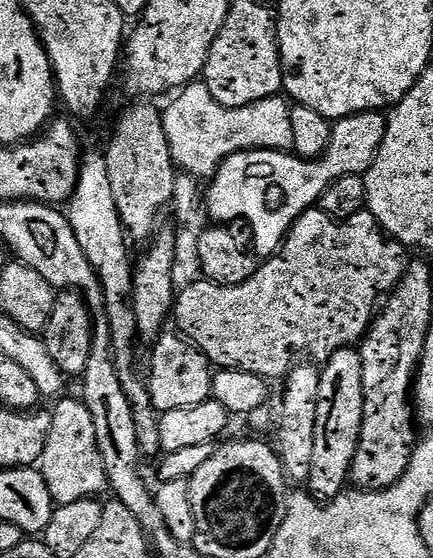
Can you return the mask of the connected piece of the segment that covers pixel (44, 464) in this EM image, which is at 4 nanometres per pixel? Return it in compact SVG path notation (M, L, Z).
M63 397L51 415L51 432L49 441L45 445L45 453L41 460L41 470L45 481L49 485L49 491L54 497L56 504L72 503L82 499L93 499L102 496L102 491L108 490L107 470L101 457L101 449L97 445L97 425L93 425L93 413L89 413L86 403L82 398L67 399Z

